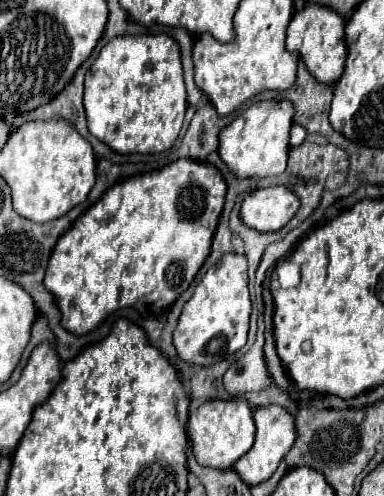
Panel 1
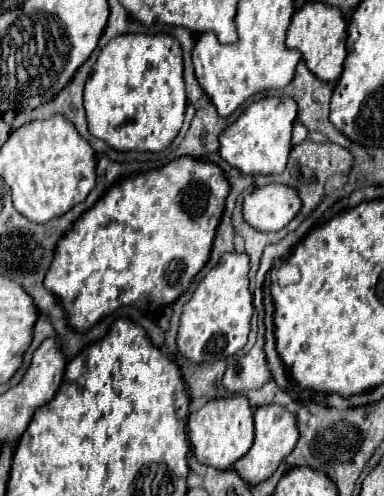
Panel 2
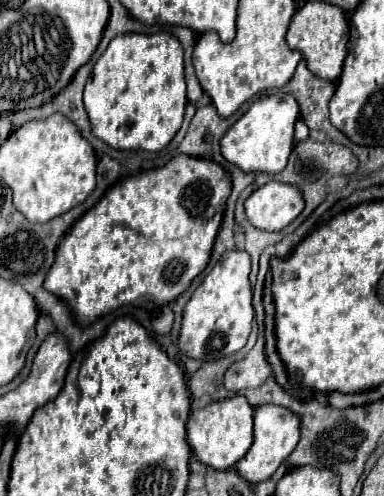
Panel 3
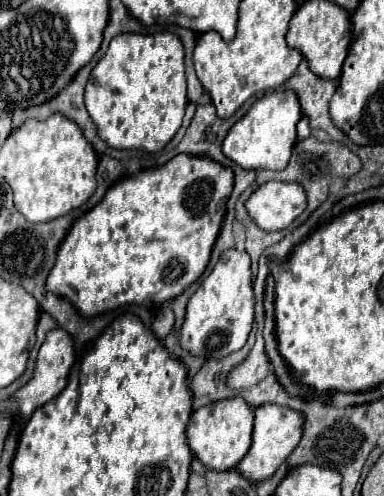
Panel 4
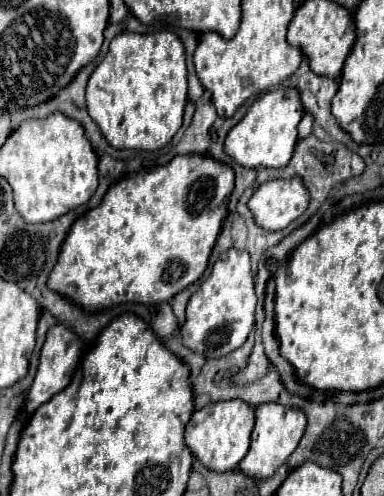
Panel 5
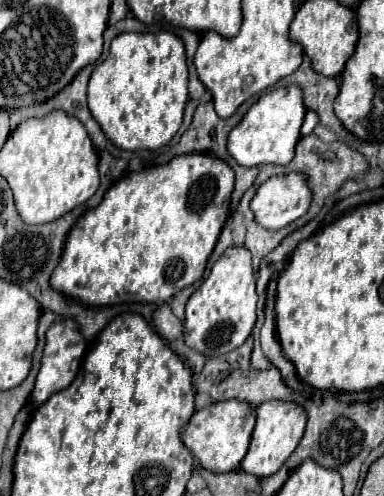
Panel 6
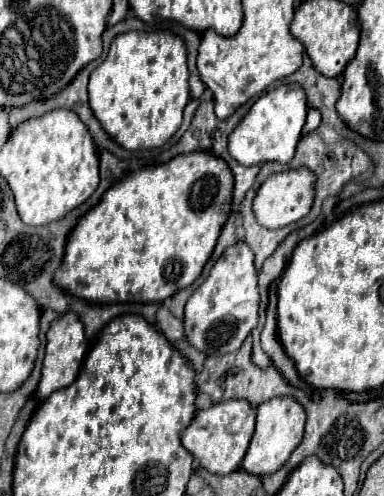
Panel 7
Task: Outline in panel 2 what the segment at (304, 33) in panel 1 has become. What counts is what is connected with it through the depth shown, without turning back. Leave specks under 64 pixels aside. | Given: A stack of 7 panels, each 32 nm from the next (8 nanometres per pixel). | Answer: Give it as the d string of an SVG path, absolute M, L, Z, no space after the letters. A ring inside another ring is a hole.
M306 2L304 8L292 16L286 34L286 46L302 52L308 70L316 74L316 78L326 82L336 82L342 74L342 64L346 58L346 38L348 38L346 28L348 24L342 12L336 12L336 8L328 8L328 4L320 2Z

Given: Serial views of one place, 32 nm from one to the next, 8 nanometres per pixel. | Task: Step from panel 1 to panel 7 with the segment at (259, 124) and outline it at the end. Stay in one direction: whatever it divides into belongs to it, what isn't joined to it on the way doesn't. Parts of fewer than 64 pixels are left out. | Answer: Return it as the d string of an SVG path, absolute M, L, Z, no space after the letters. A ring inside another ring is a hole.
M280 84L278 88L262 94L244 120L236 126L236 130L228 138L228 152L242 166L264 164L264 162L290 162L296 144L302 138L302 128L306 124L308 102L304 100L304 88L300 84Z

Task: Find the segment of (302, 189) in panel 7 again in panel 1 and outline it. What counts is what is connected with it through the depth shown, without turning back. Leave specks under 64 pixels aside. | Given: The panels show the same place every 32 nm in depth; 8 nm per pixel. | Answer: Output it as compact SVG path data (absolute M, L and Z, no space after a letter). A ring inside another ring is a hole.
M270 186L250 192L242 202L240 216L246 226L258 232L276 232L292 220L298 208L300 200L294 192L284 186Z

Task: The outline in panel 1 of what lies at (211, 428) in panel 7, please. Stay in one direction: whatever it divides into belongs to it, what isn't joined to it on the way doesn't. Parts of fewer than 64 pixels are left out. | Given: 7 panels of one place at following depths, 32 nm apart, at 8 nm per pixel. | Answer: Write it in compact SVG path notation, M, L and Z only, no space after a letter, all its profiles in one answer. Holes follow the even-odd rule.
M244 398L230 400L208 400L190 414L188 436L196 462L212 468L232 468L254 444L254 420L252 408Z

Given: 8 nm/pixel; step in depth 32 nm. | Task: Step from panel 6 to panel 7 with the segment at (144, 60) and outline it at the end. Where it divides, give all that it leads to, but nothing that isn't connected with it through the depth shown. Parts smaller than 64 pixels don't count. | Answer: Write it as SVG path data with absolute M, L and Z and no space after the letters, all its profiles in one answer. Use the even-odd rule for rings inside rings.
M164 30L164 32L126 32L112 40L108 50L108 60L104 60L92 74L88 82L90 108L94 116L100 120L102 128L126 150L142 150L142 148L158 148L170 140L170 136L182 124L184 106L190 100L188 88L188 66L186 66L186 44L180 36Z

